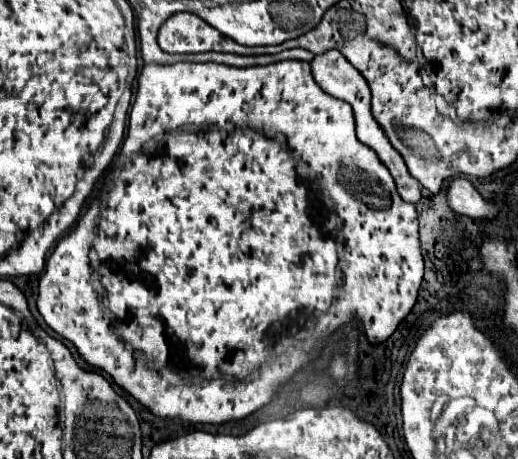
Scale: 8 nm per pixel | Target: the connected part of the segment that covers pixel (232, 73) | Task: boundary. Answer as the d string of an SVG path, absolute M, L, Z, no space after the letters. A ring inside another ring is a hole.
M182 61L182 63L174 63L174 65L160 65L160 63L150 63L150 65L144 65L140 77L138 77L138 93L136 93L136 101L132 105L132 111L130 111L130 125L128 125L128 137L124 139L122 143L122 149L112 165L112 171L108 173L108 179L104 183L104 189L106 193L102 193L102 197L94 199L90 209L86 211L86 215L78 221L78 225L74 227L74 231L70 235L66 235L58 245L56 249L52 251L52 255L48 257L48 263L46 263L46 273L40 277L40 287L38 287L38 311L42 313L44 321L64 339L72 341L78 349L78 353L94 367L100 367L104 369L108 375L112 375L112 379L124 389L128 391L134 399L138 399L144 407L148 407L154 415L158 417L180 417L180 419L186 419L190 423L224 423L224 421L232 421L232 419L244 419L246 415L252 413L252 409L260 409L264 403L260 401L260 393L264 393L264 389L258 389L258 395L248 395L248 397L242 397L242 399L214 399L214 393L212 389L196 389L196 385L200 385L204 379L212 381L212 379L220 379L222 375L228 375L228 377L248 377L248 373L264 363L264 353L268 353L268 333L272 333L272 349L276 345L276 341L282 337L288 337L288 335L294 335L300 343L294 343L294 347L302 347L306 353L312 353L314 349L320 349L324 339L336 331L340 325L344 325L346 321L350 321L352 317L358 317L362 319L362 327L364 327L364 333L370 341L386 341L394 331L396 327L400 325L400 321L410 313L410 309L414 307L416 303L416 297L418 297L418 289L420 289L420 281L422 281L422 275L424 275L424 259L422 259L422 253L420 253L420 247L418 247L418 217L416 217L416 207L412 203L406 203L402 201L402 197L396 193L396 185L394 185L394 179L390 175L390 171L382 165L382 161L372 153L372 149L364 147L358 137L356 137L356 121L354 121L354 113L352 113L352 107L346 103L346 101L340 101L328 93L322 91L322 87L314 81L312 77L312 71L310 71L310 63L306 61L280 61L280 63L272 63L272 65L264 65L264 67L230 67L230 65L222 65L222 63L190 63L190 61ZM300 163L306 163L308 169L302 169L302 173L306 171L314 171L314 177L318 181L318 185L314 183L312 175L308 173L308 179L306 181L298 181L298 171L296 171L296 165ZM320 179L334 179L334 197L332 193L326 191L326 185L322 187L320 185ZM90 249L96 249L98 251L98 257L102 261L102 267L100 267L100 283L104 285L104 295L102 299L98 299L98 291L94 289L92 285L92 267L90 267L90 259L88 259L88 253ZM282 321L282 331L270 331L270 327L274 323ZM178 377L182 379L182 383L178 385L184 385L184 389L172 389L172 383L178 381Z

